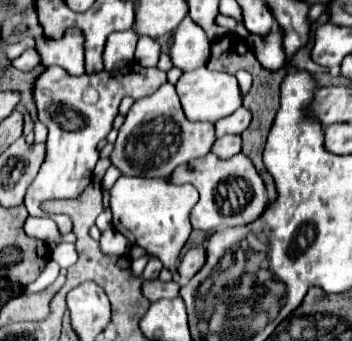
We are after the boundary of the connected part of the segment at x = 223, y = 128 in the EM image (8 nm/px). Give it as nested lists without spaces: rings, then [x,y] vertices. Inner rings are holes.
[[[240,107],[238,111],[234,111],[232,115],[216,121],[216,137],[224,137],[224,135],[240,135],[244,129],[248,129],[250,125],[250,111],[246,107]]]

